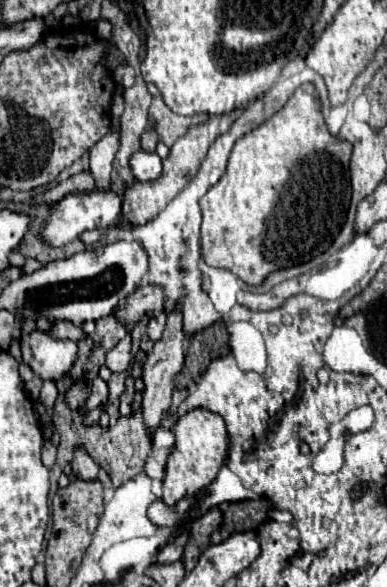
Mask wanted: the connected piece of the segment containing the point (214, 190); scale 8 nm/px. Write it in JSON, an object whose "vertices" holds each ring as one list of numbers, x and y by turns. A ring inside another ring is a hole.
{"vertices":[[312,84,300,86,280,112,276,112,270,120,266,120,262,126,258,126,250,134,242,136,234,144,230,160,228,160,226,174,200,200,200,208,202,208,202,258,204,258,204,262,212,268,230,270,232,274,236,274,240,280,244,280,250,286,260,286,268,278,268,274,272,274,276,270,284,270,288,266,298,266,298,264,310,262,312,258,326,252,332,246,332,242,336,240,336,236,340,234,340,230,346,222,346,214,348,214,348,206,350,206,350,194,352,194,350,170,348,170,350,156,352,156,352,144,344,142,344,140,338,140,328,132,328,128,324,124,324,118,322,118,322,112,320,112,320,100,318,100,316,88]]}

